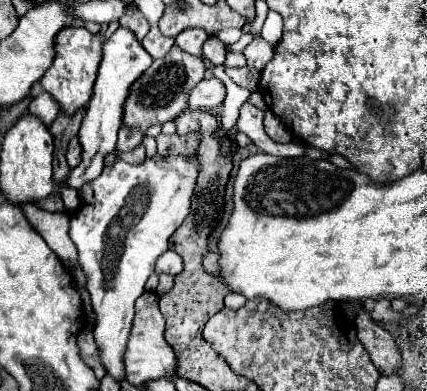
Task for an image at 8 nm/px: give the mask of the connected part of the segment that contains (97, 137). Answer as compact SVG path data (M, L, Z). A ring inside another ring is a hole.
M119 27L107 43L103 43L103 61L99 67L99 75L93 87L93 97L87 107L87 115L83 117L83 125L79 129L79 143L81 143L81 163L79 167L71 169L67 177L67 187L79 191L87 181L93 181L101 175L103 161L109 153L113 153L117 143L117 131L121 127L121 115L123 115L123 101L127 99L127 91L131 83L153 63L153 57L143 49L143 45L135 39L135 35Z

